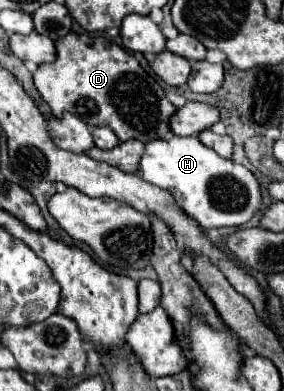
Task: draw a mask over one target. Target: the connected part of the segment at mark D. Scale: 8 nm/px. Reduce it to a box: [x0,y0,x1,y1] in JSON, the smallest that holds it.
[34,32,176,144]

